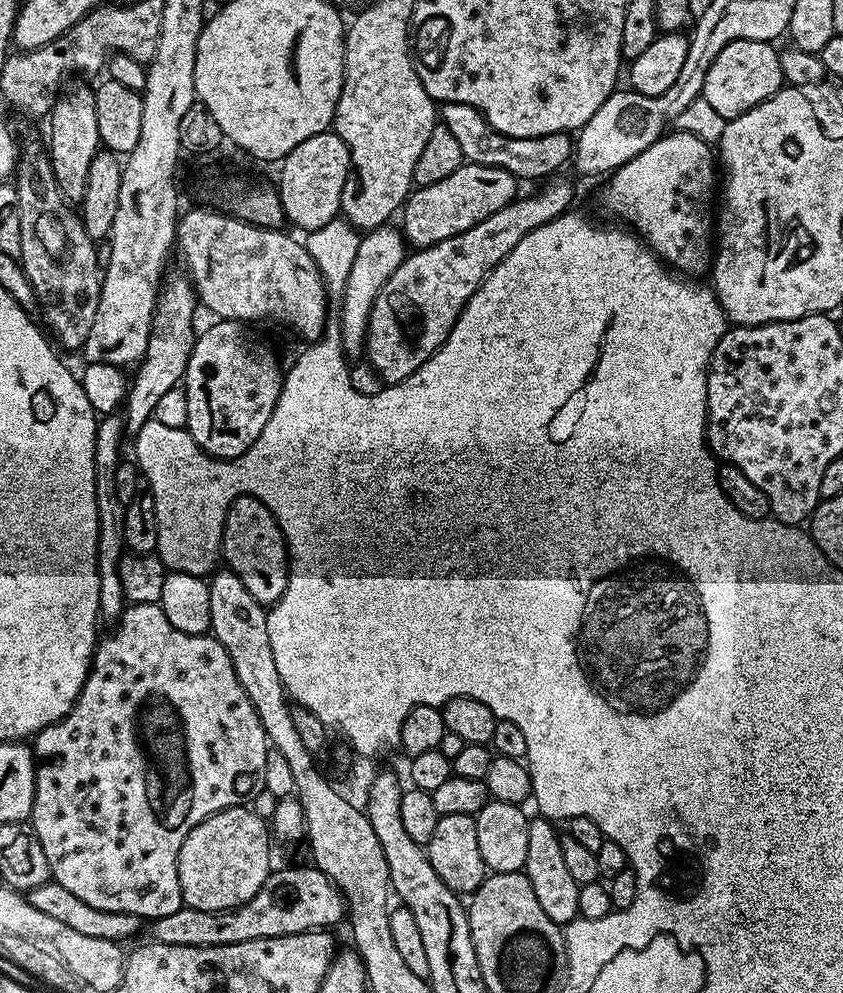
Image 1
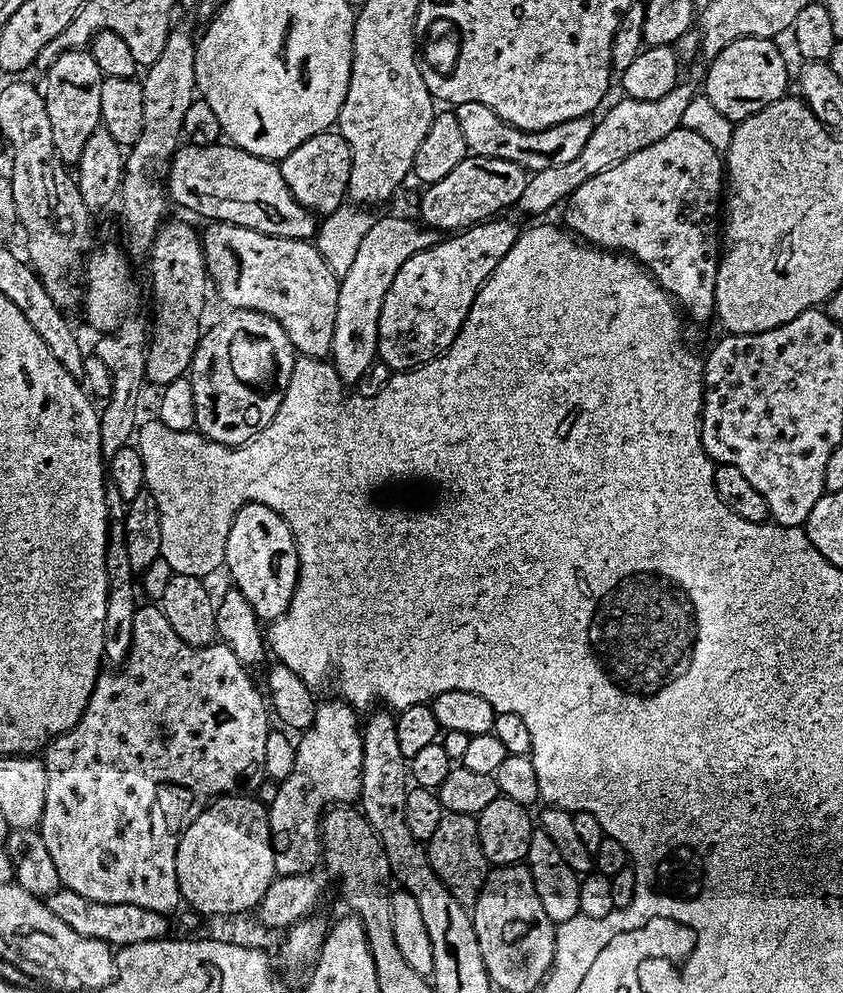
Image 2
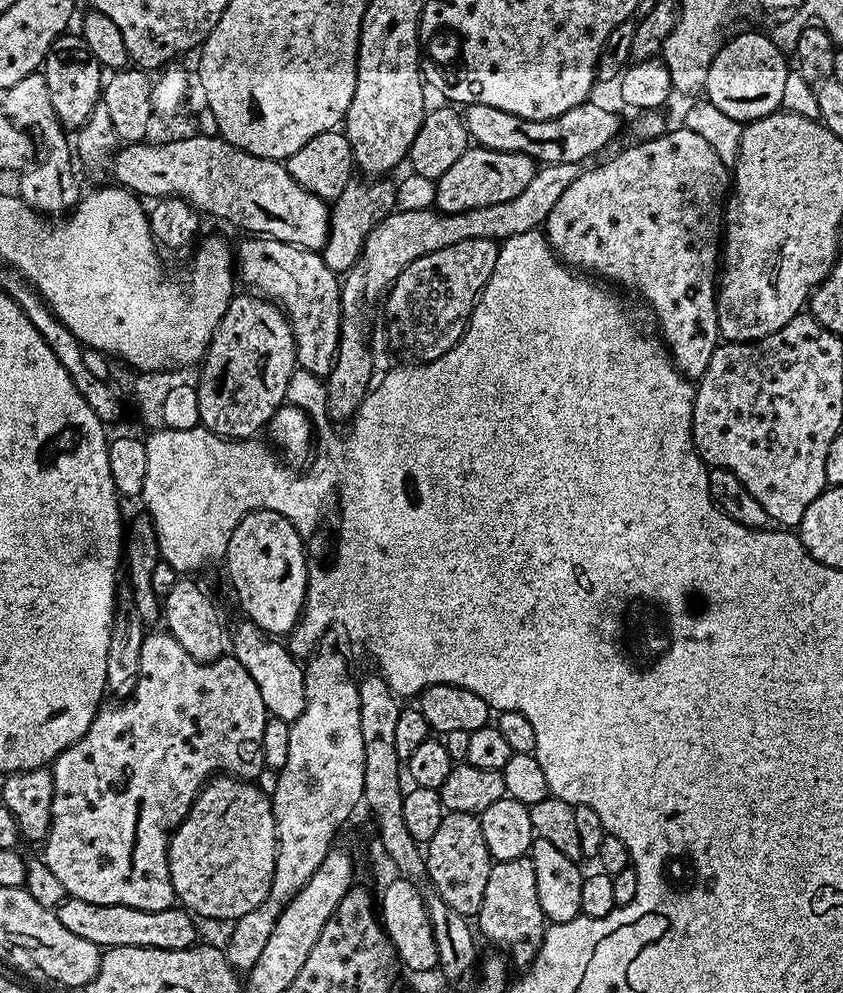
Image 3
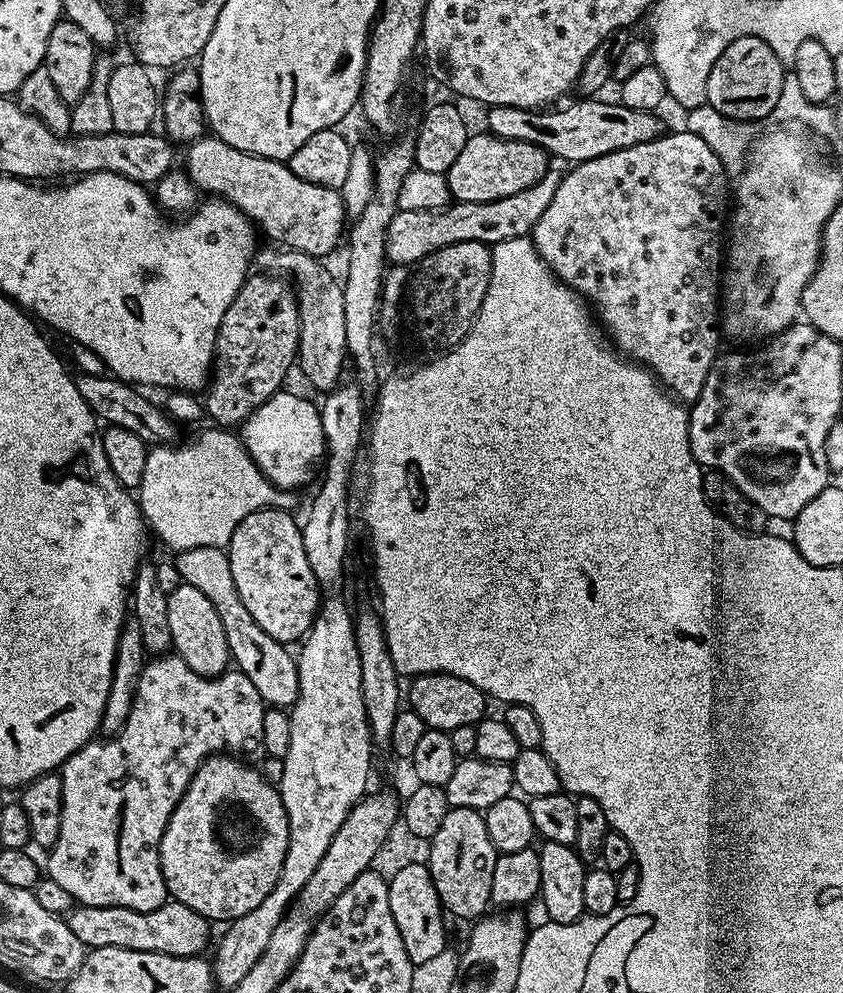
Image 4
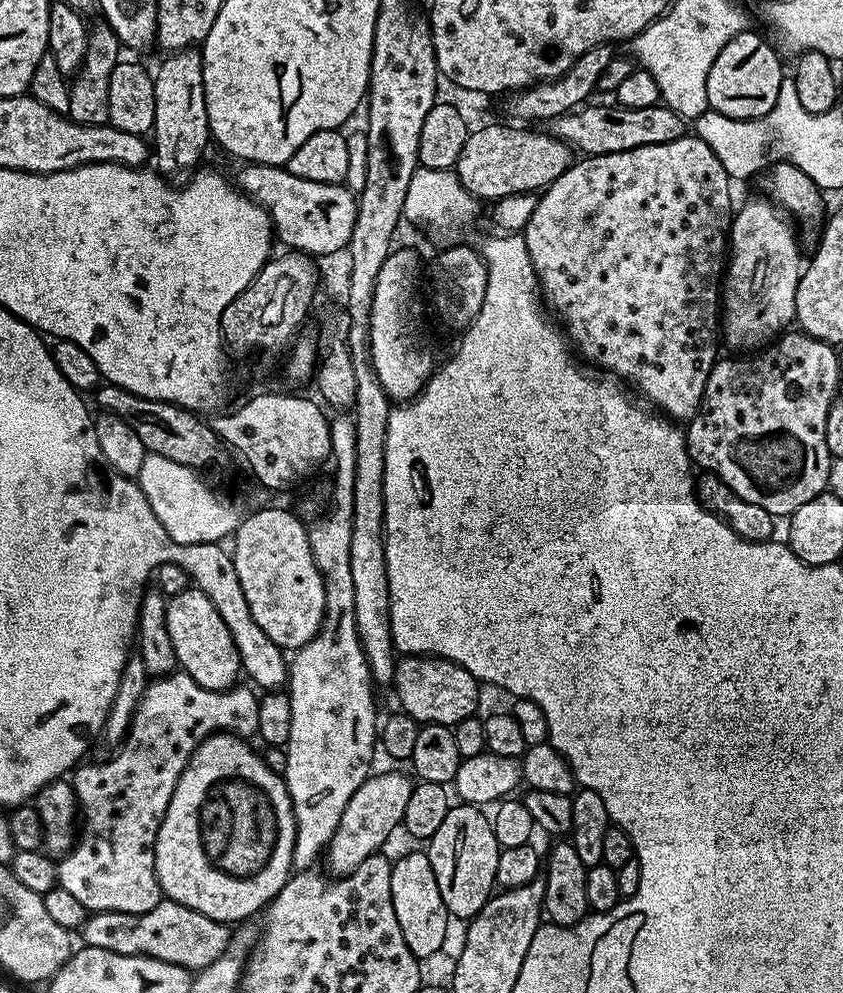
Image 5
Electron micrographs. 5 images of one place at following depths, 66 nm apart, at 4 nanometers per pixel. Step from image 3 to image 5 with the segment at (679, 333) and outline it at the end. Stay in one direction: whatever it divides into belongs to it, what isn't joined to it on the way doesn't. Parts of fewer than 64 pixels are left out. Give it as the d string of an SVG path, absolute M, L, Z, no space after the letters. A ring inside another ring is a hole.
M685 134L674 142L662 142L662 146L638 146L634 150L601 156L585 155L573 162L549 188L539 193L534 214L530 214L530 222L526 222L522 233L530 262L536 271L543 303L549 313L560 315L559 323L579 355L589 365L599 366L627 382L637 393L640 391L645 396L643 399L653 409L676 422L687 422L696 417L704 401L710 370L718 359L718 309L722 304L722 277L726 271L726 253L730 248L730 217L734 212L732 192L728 187L730 181L726 170L722 170L722 162L718 162L718 158L714 158L714 150L710 150L710 146L694 134Z

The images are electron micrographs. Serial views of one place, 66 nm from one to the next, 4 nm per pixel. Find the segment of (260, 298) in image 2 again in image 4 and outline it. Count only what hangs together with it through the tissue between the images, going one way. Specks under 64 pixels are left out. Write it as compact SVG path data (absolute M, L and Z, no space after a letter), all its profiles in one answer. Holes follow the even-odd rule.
M276 250L280 252L264 252L261 251L258 256L258 264L260 264L265 273L279 274L281 277L287 278L296 289L296 301L300 307L300 347L298 349L298 368L304 371L304 376L320 391L320 394L327 394L333 388L337 388L341 382L340 376L344 372L344 362L349 359L346 344L345 329L345 303L343 301L343 283L339 279L337 281L326 269L323 268L321 261L310 254L302 254L301 252L293 252L291 250Z

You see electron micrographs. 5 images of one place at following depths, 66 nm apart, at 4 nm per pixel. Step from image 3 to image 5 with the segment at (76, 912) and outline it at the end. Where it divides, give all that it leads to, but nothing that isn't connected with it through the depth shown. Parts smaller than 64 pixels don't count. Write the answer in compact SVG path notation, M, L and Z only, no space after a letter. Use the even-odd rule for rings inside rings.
M167 898L161 899L154 910L142 914L93 912L84 922L82 935L83 943L90 948L110 950L114 954L153 956L189 970L213 964L230 944L230 932L225 925Z

